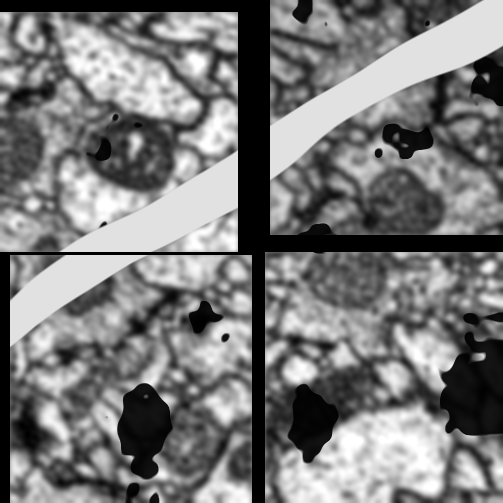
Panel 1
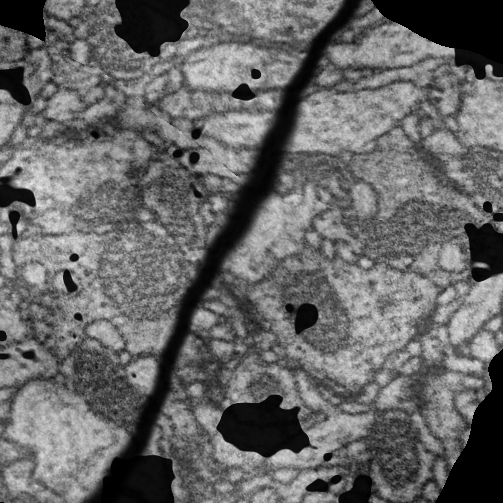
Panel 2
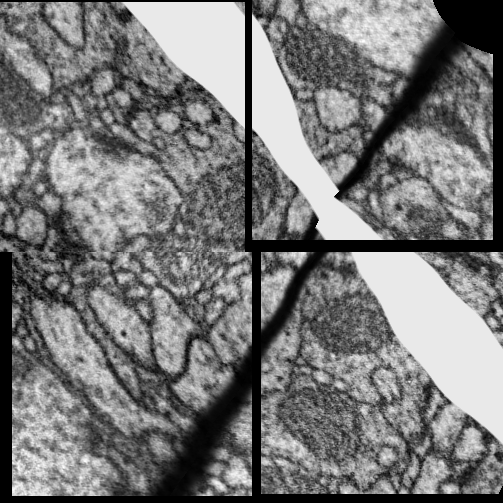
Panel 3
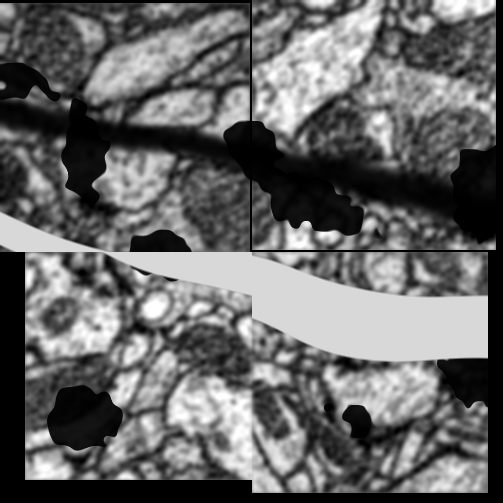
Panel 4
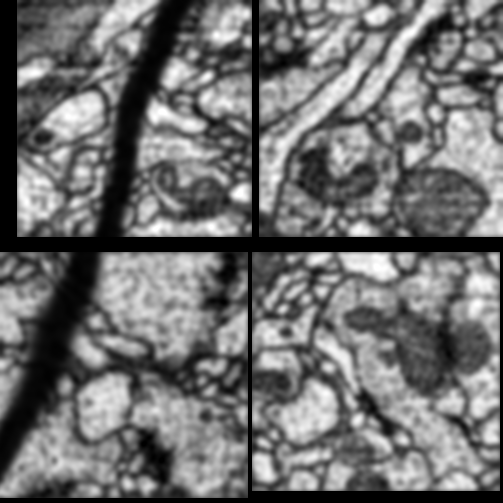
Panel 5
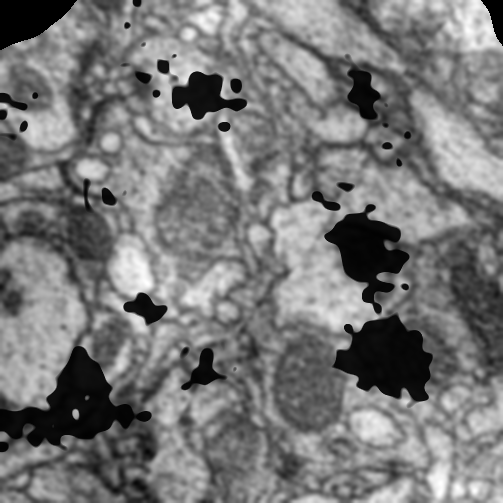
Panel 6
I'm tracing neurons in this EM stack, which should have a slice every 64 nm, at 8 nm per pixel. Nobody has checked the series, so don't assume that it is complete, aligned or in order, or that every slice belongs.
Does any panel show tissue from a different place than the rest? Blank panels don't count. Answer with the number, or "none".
5

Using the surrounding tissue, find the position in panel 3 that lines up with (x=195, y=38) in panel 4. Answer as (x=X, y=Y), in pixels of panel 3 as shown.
(x=93, y=376)

